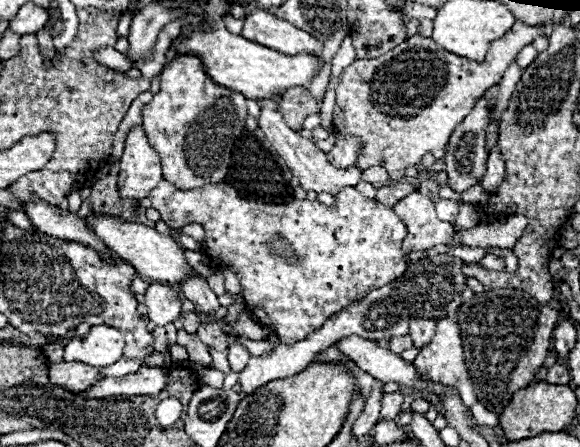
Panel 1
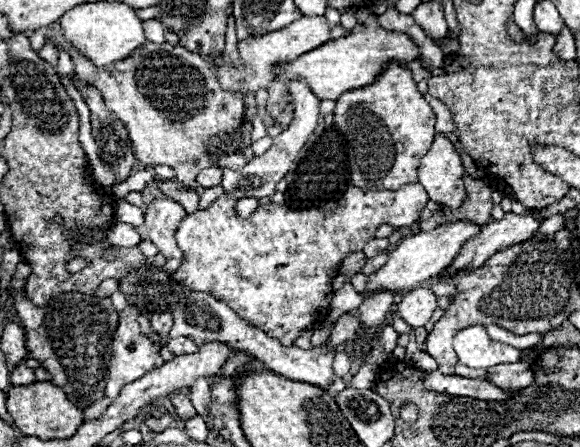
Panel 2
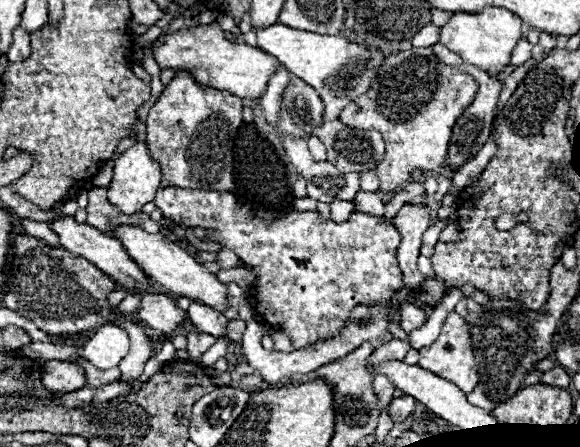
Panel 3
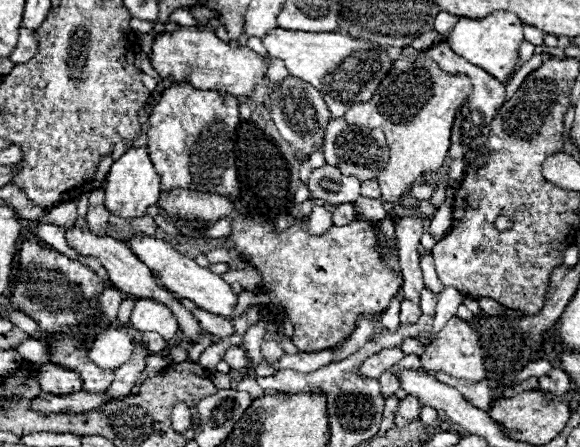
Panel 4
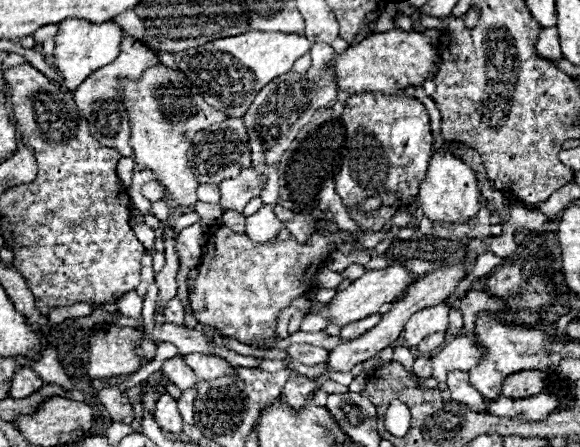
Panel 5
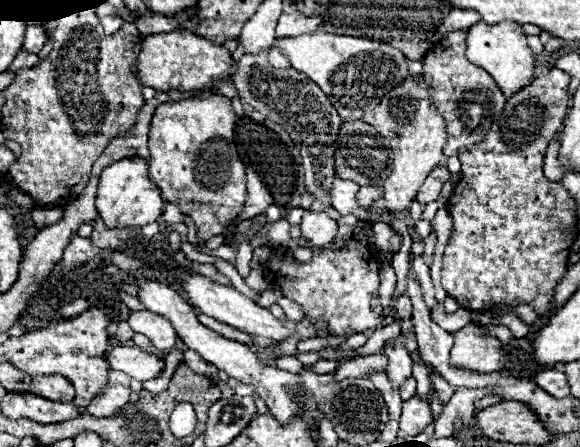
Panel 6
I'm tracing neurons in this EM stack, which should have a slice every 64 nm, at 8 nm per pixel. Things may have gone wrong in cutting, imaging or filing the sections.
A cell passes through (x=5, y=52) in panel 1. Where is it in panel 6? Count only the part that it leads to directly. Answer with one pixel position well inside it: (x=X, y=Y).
(x=36, y=39)

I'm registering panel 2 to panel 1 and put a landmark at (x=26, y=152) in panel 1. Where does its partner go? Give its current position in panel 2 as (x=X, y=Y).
(x=553, y=152)

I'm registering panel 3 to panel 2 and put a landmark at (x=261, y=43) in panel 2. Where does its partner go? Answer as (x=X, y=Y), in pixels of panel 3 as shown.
(x=318, y=43)

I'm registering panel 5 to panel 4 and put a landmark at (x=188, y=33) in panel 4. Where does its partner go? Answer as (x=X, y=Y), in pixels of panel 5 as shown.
(x=391, y=33)

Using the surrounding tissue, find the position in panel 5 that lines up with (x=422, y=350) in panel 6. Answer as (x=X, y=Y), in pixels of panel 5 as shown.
(x=157, y=350)

